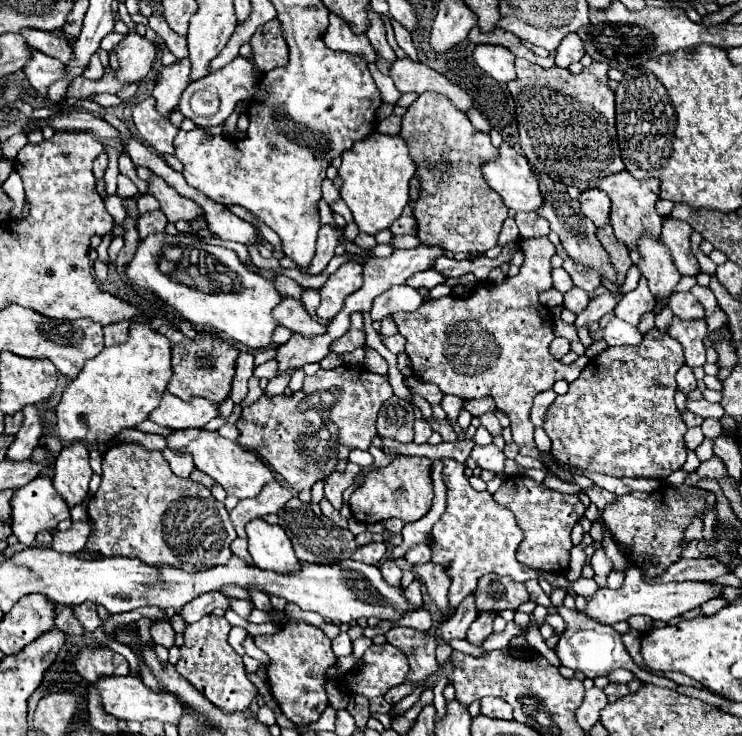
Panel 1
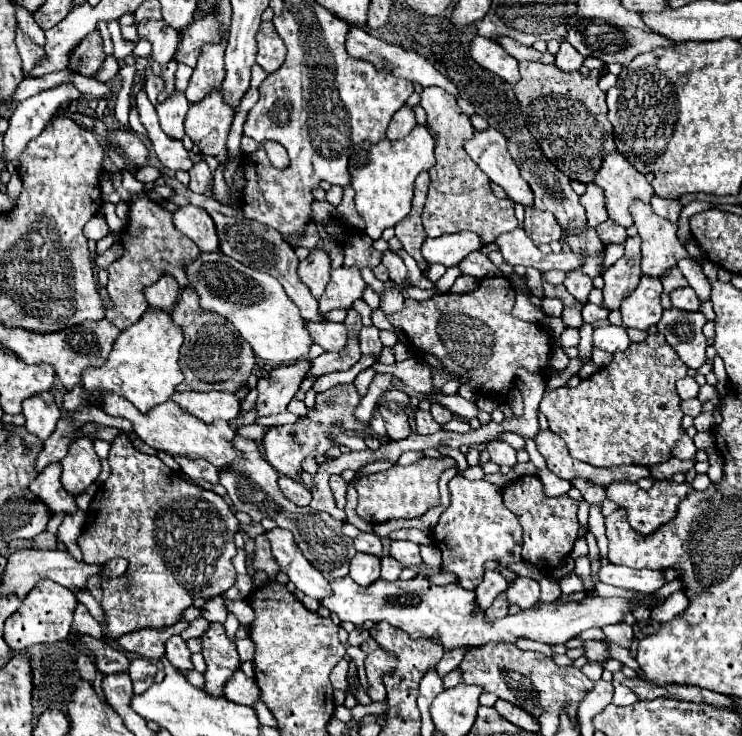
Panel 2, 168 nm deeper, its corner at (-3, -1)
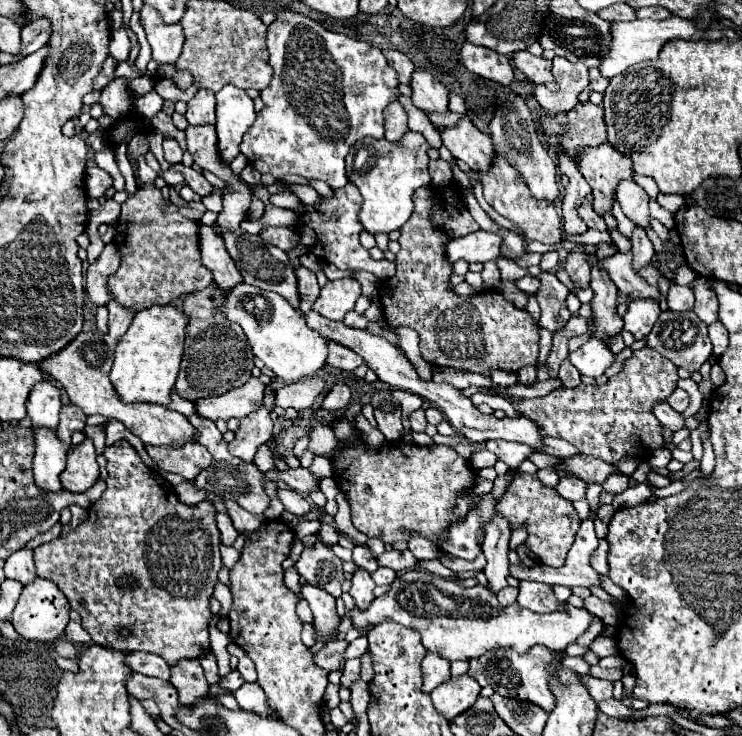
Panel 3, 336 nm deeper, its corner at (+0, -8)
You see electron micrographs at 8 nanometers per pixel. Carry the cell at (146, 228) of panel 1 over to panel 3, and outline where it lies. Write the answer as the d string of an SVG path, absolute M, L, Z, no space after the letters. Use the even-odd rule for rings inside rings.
M145 184L121 204L115 230L113 242L119 246L121 266L109 276L109 288L117 302L135 310L145 310L171 304L183 294L203 290L213 282L211 270L201 264L199 224L181 216L177 206L165 204L155 184Z

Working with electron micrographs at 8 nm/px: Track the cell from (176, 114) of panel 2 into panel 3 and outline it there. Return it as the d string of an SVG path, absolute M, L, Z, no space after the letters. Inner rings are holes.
M163 140L163 150L165 150L165 160L171 164L181 164L183 152L177 144L177 140Z

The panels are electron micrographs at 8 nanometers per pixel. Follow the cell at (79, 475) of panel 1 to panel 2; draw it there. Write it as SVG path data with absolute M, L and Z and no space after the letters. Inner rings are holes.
M80 437L68 447L68 455L62 463L62 485L72 495L82 495L100 473L100 457L94 453L92 439Z

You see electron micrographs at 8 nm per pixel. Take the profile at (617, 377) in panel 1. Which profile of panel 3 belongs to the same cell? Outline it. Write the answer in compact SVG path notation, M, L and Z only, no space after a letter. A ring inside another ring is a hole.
M651 348L635 350L625 362L623 370L609 378L603 386L579 386L579 388L555 388L543 398L521 400L515 408L529 420L541 426L545 436L557 436L581 450L581 454L599 456L607 464L617 466L625 454L647 458L657 448L663 448L661 424L655 420L651 408L661 398L665 400L679 380L675 364L659 356Z

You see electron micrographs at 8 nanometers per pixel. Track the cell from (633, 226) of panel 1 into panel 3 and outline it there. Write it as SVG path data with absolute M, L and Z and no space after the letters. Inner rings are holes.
M609 142L601 146L579 148L579 172L593 190L593 210L605 214L613 208L613 192L623 178L631 178L631 158L615 150Z

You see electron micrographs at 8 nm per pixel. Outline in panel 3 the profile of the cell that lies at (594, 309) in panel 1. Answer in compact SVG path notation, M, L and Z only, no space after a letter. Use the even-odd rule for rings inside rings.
M635 226L635 230L633 230L631 244L633 244L633 268L639 270L639 268L643 268L643 264L651 262L655 250L653 250L651 240L643 232L643 228L639 228L639 226Z

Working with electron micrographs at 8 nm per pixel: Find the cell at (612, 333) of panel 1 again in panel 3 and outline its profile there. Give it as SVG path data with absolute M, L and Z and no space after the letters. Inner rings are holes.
M591 338L579 350L569 352L567 360L579 370L581 376L599 378L607 370L607 366L611 366L611 362L615 360L615 354L601 340Z

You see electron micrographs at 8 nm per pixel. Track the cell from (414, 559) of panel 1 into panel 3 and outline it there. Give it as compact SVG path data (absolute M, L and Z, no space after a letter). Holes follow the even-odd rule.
M385 550L383 554L377 556L377 564L379 566L385 566L385 568L391 568L395 572L403 572L403 570L415 568L417 566L417 560L415 560L415 556L409 550L403 550L403 552Z

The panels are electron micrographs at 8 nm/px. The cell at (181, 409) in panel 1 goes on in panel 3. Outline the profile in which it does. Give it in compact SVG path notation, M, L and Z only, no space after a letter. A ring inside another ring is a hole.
M251 378L241 388L229 390L221 396L209 396L197 400L197 412L209 420L229 420L229 418L245 418L255 412L263 400L265 384L259 378Z

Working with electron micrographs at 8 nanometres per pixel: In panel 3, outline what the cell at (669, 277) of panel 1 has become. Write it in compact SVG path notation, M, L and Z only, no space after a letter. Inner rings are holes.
M621 180L617 186L617 198L627 218L631 218L641 228L649 226L649 208L647 208L649 196L637 182Z

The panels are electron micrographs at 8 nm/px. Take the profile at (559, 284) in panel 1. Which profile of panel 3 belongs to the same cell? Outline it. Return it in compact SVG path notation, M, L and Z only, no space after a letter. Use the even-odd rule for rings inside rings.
M525 276L525 278L519 278L515 280L515 286L523 292L529 292L529 294L535 294L537 288L539 288L539 280L533 278L533 276Z

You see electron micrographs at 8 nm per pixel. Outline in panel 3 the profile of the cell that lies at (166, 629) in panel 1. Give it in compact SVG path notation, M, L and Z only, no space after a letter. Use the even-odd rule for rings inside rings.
M183 660L183 664L171 668L171 684L177 688L179 704L183 704L183 708L191 708L209 694L203 668L195 660Z

